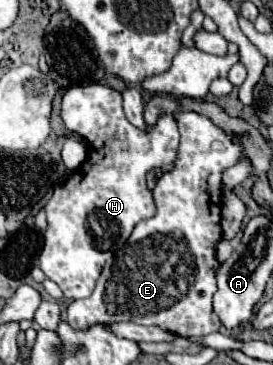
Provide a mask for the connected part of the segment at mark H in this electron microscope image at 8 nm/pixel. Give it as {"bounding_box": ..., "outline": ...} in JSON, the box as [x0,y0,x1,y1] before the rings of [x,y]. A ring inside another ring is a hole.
{"bounding_box":[38,83,180,301],"outline":[[[100,83],[70,87],[66,91],[62,99],[62,121],[68,131],[80,135],[90,145],[92,157],[80,165],[80,169],[74,173],[76,177],[68,177],[68,181],[62,187],[56,187],[46,203],[46,221],[48,221],[46,245],[44,251],[40,253],[38,265],[44,271],[44,275],[62,289],[64,297],[68,301],[74,301],[90,297],[104,263],[114,255],[114,251],[118,251],[126,243],[136,223],[150,219],[156,213],[152,193],[146,187],[146,173],[156,167],[162,171],[174,169],[180,135],[172,115],[162,115],[156,127],[140,131],[126,119],[122,109],[122,95]]]}

